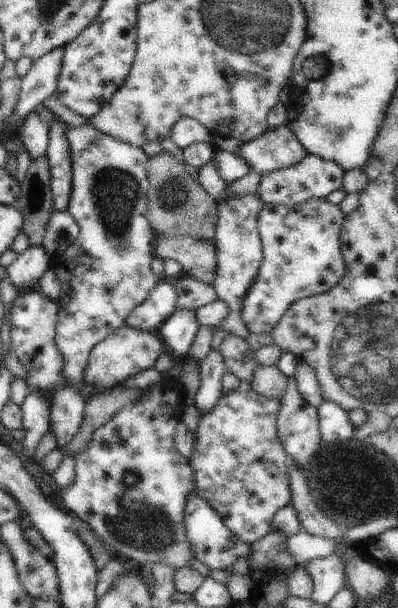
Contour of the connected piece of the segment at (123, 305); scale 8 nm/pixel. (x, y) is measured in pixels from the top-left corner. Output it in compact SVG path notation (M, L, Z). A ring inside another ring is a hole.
M81 125L78 127L69 127L66 130L67 138L70 144L70 153L72 156L72 191L70 194L70 201L67 207L69 214L75 218L80 226L79 236L77 240L67 247L66 251L60 255L54 254L50 259L49 268L53 269L53 272L57 275L60 282L61 299L55 301L58 303L58 311L56 318L55 336L54 341L59 349L59 352L63 355L64 364L64 379L68 382L68 385L73 385L79 388L82 384L83 371L85 370L89 353L93 346L98 342L101 342L104 338L107 338L110 334L113 334L121 325L124 324L124 320L129 316L129 313L151 294L152 288L157 286L159 277L152 271L152 260L155 257L154 254L154 240L155 230L151 226L149 219L147 218L147 211L150 207L150 200L148 199L148 192L150 189L150 180L148 179L148 162L150 156L147 155L141 147L124 143L123 141L116 140L108 134L101 133L91 125Z

